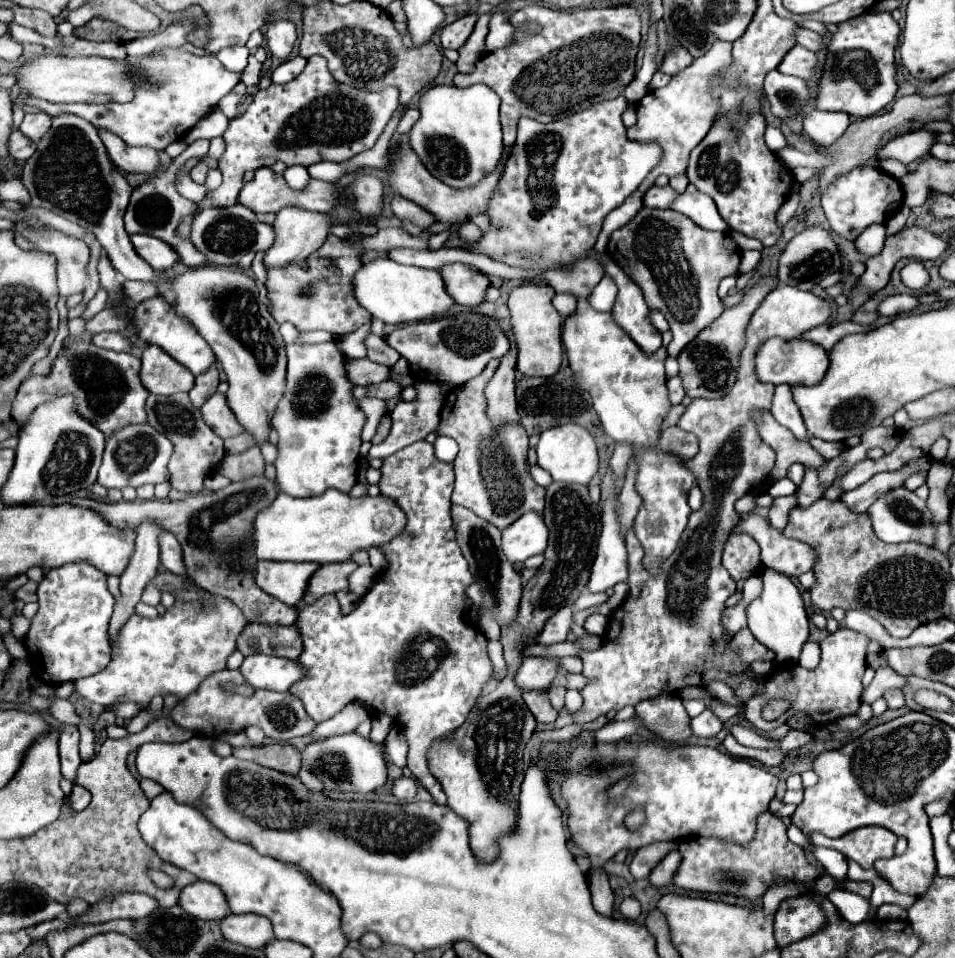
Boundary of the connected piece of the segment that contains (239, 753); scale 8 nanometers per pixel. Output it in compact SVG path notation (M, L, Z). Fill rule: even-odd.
M275 742L261 748L237 748L235 756L241 760L257 762L277 772L289 772L291 776L297 776L301 770L301 752L291 744Z

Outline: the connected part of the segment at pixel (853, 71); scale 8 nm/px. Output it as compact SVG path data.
M889 10L879 14L863 14L839 24L827 46L825 74L819 84L817 108L831 112L845 112L851 116L873 116L881 112L897 92L895 82L895 46L899 40L899 24Z

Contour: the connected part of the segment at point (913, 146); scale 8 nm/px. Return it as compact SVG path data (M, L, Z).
M929 130L909 132L883 146L877 158L897 158L903 164L911 164L915 160L927 158L931 154L935 140L937 140L937 132L929 132Z

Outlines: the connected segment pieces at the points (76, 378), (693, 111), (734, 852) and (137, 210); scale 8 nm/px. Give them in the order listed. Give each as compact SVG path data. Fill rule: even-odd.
M71 340L53 360L49 374L29 376L21 384L11 404L11 418L19 426L23 426L27 424L27 416L31 416L31 412L39 404L45 404L55 396L71 394L75 396L75 410L85 420L95 424L105 436L111 436L111 432L117 432L117 428L125 428L131 424L145 424L147 422L145 400L149 392L141 384L139 368L141 360L129 352L103 350L89 340Z
M715 42L707 54L703 54L701 58L695 58L693 64L687 66L683 72L677 72L667 86L657 88L657 90L649 90L643 96L643 100L637 104L639 118L637 118L635 126L627 128L627 136L629 136L629 140L635 140L635 142L657 142L663 150L663 156L661 156L661 162L649 172L649 176L637 188L635 196L625 200L619 208L611 210L611 214L607 216L607 220L602 226L603 230L599 233L594 246L595 250L605 252L611 232L625 226L635 217L643 206L642 200L646 191L659 174L677 176L677 174L683 174L687 170L687 160L689 160L691 150L709 132L709 128L715 120L717 108L719 108L717 102L713 100L713 96L709 94L709 82L719 70L731 66L731 62L733 62L731 42Z
M765 812L763 816L759 816L755 840L747 846L729 844L729 842L721 842L717 838L701 836L701 838L683 842L679 846L679 852L683 854L683 862L673 880L675 886L681 886L685 890L695 890L695 892L737 894L737 896L747 898L753 904L757 904L763 898L765 890L771 886L773 876L785 876L785 878L803 882L807 886L805 894L809 894L813 882L821 876L821 872L815 870L805 860L803 850L787 838L785 824L771 812Z
M195 140L193 144L189 144L187 150L181 152L177 158L173 158L167 168L159 170L155 176L151 176L147 182L143 182L139 188L133 190L131 202L129 202L127 210L125 210L125 230L129 234L149 234L149 236L155 236L155 238L171 244L175 248L175 252L179 252L181 260L187 266L201 266L207 258L191 242L181 240L181 238L175 236L175 230L177 230L181 218L197 208L195 202L183 198L175 190L175 174L177 174L177 168L181 164L185 164L189 158L205 158L207 156L207 150L209 150L209 140Z

